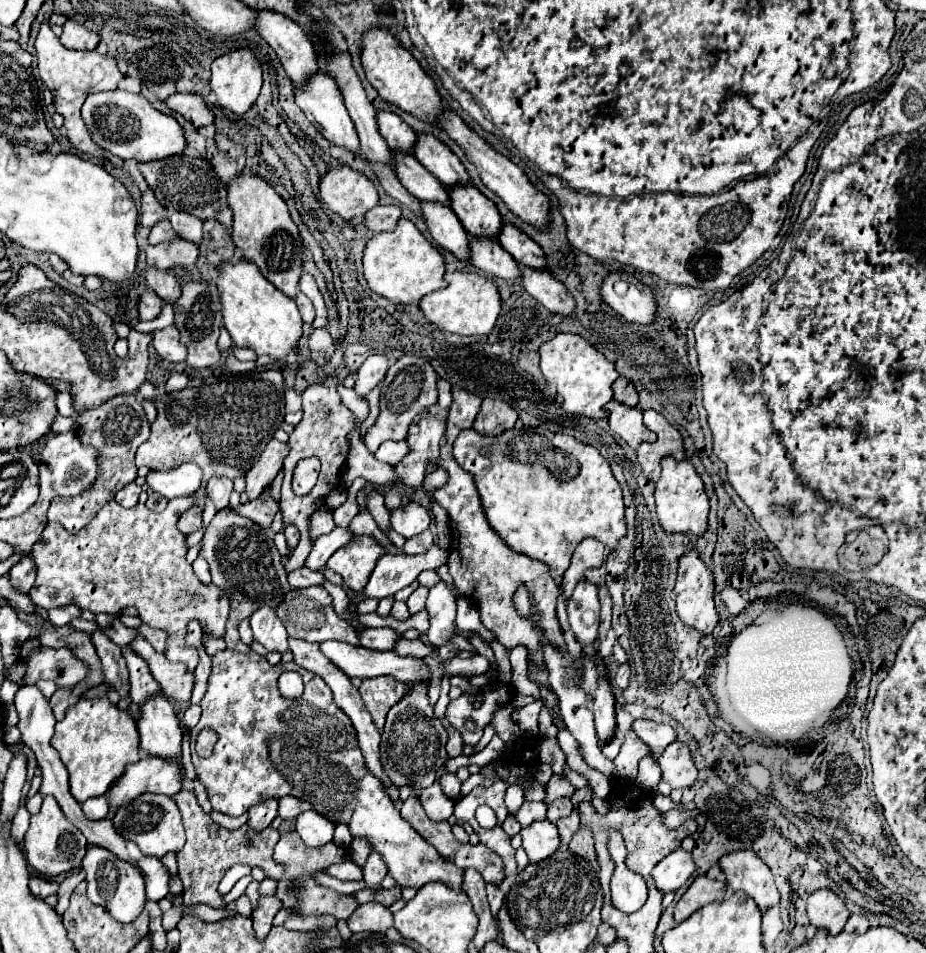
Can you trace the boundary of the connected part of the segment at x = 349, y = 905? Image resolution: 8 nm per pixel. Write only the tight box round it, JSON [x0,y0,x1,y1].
[274,832,356,920]

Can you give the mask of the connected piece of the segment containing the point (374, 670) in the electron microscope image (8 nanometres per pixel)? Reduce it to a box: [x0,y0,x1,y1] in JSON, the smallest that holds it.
[320,640,430,682]

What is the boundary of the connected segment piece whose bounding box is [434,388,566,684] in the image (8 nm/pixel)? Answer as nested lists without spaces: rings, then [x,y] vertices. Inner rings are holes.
[[[452,388],[452,406],[448,412],[448,422],[446,422],[446,440],[440,448],[440,464],[450,480],[446,486],[438,488],[434,492],[436,502],[448,512],[450,518],[450,530],[452,530],[452,544],[450,544],[450,560],[448,560],[448,568],[450,574],[456,582],[456,586],[460,588],[462,594],[468,594],[470,600],[474,604],[478,604],[480,608],[480,620],[482,624],[492,630],[496,634],[496,640],[508,648],[514,648],[518,644],[526,644],[532,652],[532,660],[538,664],[538,674],[530,674],[530,680],[538,680],[542,684],[548,684],[548,672],[544,670],[542,664],[542,654],[540,654],[540,642],[554,642],[556,648],[566,650],[564,644],[564,636],[556,618],[556,600],[558,600],[558,592],[560,592],[560,584],[550,576],[548,566],[540,560],[534,560],[526,554],[520,554],[516,550],[512,550],[510,546],[504,544],[504,540],[492,530],[492,526],[486,520],[486,512],[482,510],[482,500],[476,492],[474,486],[474,478],[472,474],[468,474],[464,468],[460,468],[460,464],[456,464],[454,456],[452,456],[452,444],[456,440],[456,436],[462,430],[472,428],[474,418],[480,410],[480,398],[476,394],[468,394],[466,390],[460,388]],[[518,584],[526,584],[530,590],[530,598],[534,602],[534,616],[532,620],[544,630],[544,636],[540,636],[532,622],[520,618],[516,614],[516,610],[512,610],[512,590],[516,590]]]

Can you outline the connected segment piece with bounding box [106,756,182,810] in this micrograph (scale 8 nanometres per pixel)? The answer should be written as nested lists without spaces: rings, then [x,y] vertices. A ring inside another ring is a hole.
[[[144,756],[136,764],[128,764],[124,774],[110,786],[106,800],[110,810],[128,806],[134,798],[146,792],[160,792],[174,796],[182,788],[182,768],[162,758]]]

